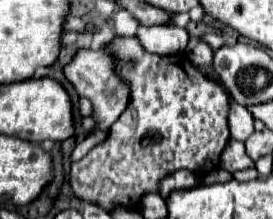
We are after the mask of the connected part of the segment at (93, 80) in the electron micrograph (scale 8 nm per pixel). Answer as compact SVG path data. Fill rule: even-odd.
M89 48L77 50L75 56L71 58L71 62L65 66L65 78L73 84L73 88L79 96L89 98L93 104L91 118L95 120L95 126L93 126L91 134L95 134L99 130L109 130L111 124L119 118L119 114L127 106L127 86L123 86L119 82L119 78L115 78L115 62L111 62L111 58L103 56L103 50L89 50Z

